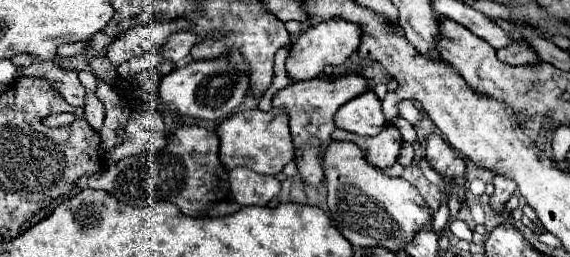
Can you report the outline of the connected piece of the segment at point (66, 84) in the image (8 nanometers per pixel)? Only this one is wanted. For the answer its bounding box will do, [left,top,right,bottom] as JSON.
[22,62,84,106]

